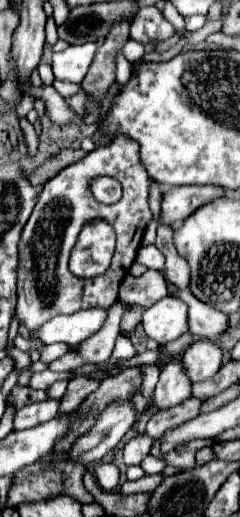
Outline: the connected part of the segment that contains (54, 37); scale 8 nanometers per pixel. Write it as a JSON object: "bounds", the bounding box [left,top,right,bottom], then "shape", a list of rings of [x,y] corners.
{"bounds":[43,17,59,52],"shape":[[[52,17],[47,19],[45,32],[46,32],[46,40],[43,52],[47,51],[48,48],[53,47],[53,45],[59,39],[57,34],[57,26]]]}

